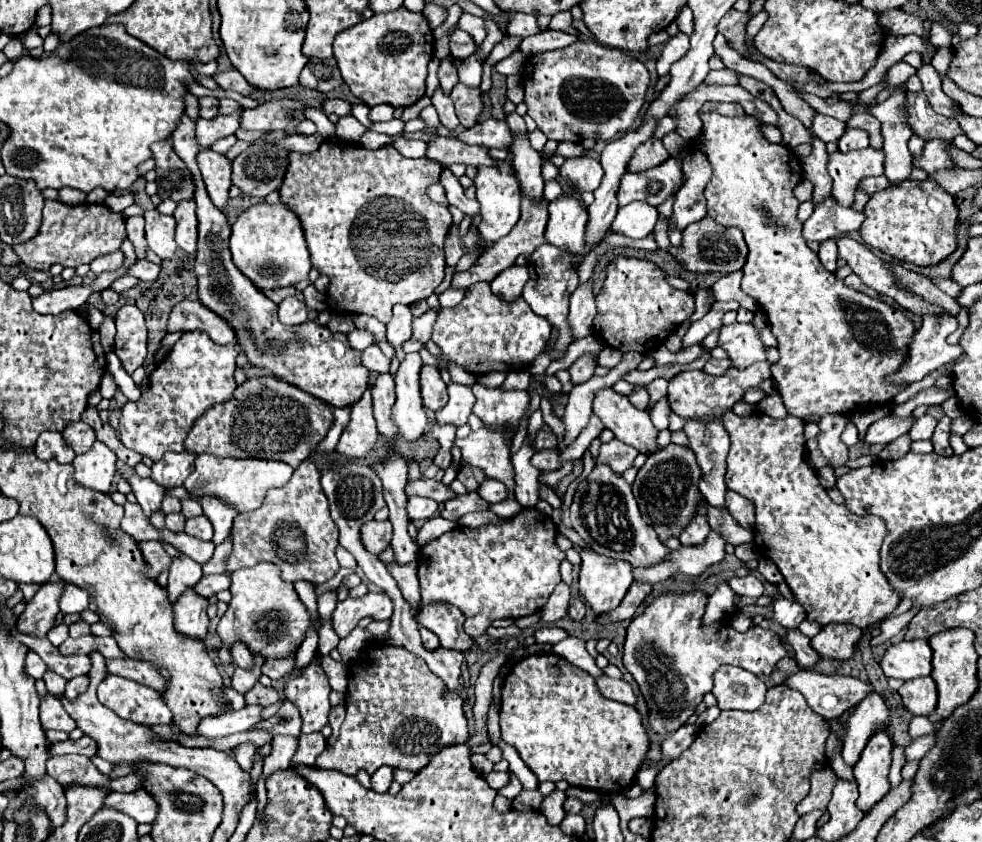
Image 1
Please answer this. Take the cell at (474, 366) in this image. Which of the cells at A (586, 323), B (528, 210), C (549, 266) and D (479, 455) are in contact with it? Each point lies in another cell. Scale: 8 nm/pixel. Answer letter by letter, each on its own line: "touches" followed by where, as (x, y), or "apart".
A: apart
B: touches (477, 282)
C: touches (536, 314)
D: apart

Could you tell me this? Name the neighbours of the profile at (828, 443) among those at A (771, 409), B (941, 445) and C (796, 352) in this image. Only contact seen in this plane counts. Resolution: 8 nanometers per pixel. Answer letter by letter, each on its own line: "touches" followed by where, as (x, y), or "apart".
A: apart
B: apart
C: touches (832, 413)

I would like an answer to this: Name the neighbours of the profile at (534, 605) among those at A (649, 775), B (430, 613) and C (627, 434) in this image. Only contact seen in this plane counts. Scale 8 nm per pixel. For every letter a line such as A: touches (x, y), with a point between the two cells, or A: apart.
A: apart
B: touches (456, 608)
C: apart

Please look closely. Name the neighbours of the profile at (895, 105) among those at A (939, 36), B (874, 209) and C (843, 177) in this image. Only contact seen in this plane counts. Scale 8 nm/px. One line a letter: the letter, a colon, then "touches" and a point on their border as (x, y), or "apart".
A: apart
B: touches (901, 182)
C: touches (883, 160)

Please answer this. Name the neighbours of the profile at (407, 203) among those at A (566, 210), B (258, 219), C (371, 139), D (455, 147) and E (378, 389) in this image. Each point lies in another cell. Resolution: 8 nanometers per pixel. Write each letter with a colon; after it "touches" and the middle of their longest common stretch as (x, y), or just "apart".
A: apart
B: touches (302, 228)
C: touches (375, 148)
D: touches (433, 160)
E: apart

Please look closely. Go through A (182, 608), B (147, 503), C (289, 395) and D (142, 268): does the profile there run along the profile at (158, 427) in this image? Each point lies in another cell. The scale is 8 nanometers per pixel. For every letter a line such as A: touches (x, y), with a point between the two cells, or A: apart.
A: apart
B: apart
C: touches (203, 412)
D: apart

